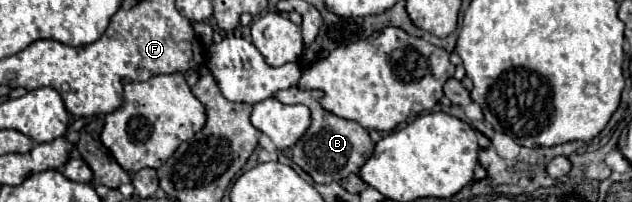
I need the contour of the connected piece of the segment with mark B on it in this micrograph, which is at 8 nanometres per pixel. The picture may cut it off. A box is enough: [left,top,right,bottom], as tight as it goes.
[275,87,375,183]

